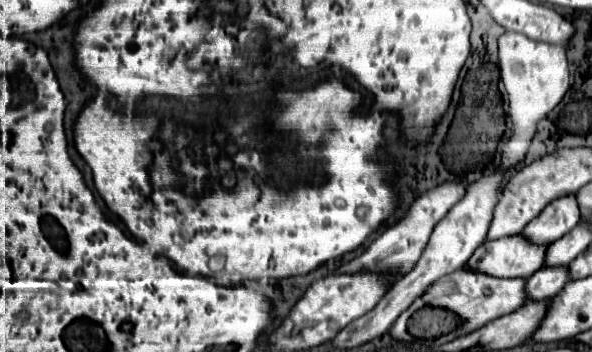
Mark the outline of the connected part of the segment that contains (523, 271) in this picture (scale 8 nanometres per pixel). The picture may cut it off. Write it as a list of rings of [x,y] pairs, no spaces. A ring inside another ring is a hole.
[[[519,234],[481,244],[465,268],[497,278],[529,278],[543,266],[545,246],[527,244]]]

